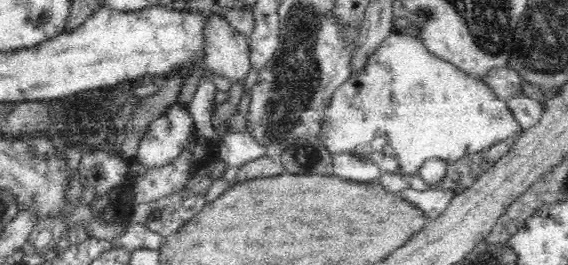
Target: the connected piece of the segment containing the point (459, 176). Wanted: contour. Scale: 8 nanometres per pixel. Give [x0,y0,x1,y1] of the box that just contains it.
[437,131,524,195]

